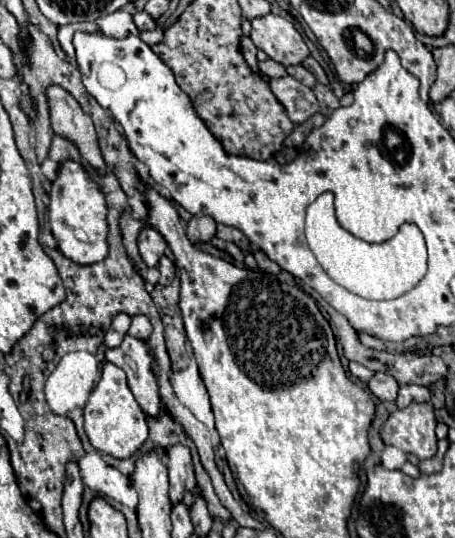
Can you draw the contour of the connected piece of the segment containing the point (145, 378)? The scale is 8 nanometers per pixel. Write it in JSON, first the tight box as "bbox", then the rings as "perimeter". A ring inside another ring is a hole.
{"bbox":[106,335,162,419],"perimeter":[[[126,335],[120,347],[106,349],[106,361],[126,371],[128,385],[132,387],[132,393],[136,395],[138,405],[148,417],[158,419],[162,411],[162,399],[158,393],[158,383],[156,383],[158,379],[152,371],[154,355],[148,343]]]}

